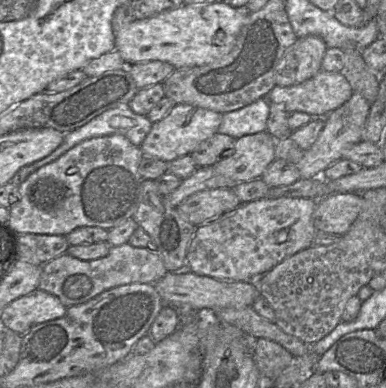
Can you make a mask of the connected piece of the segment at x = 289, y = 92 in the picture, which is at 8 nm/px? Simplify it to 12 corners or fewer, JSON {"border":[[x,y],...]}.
{"border":[[319,71],[266,95],[288,113],[325,117],[349,100],[341,72]]}

